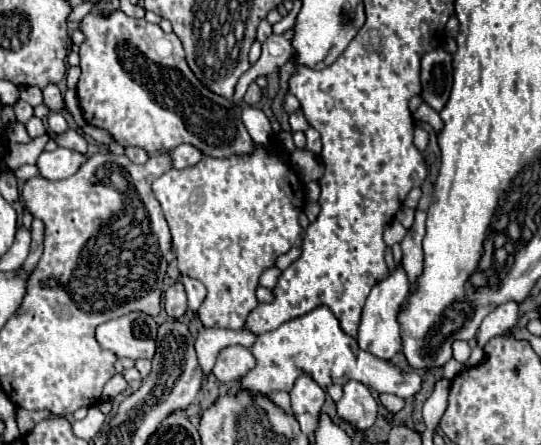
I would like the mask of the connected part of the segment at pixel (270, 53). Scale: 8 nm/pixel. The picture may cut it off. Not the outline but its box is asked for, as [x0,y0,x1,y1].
[233,28,293,104]

